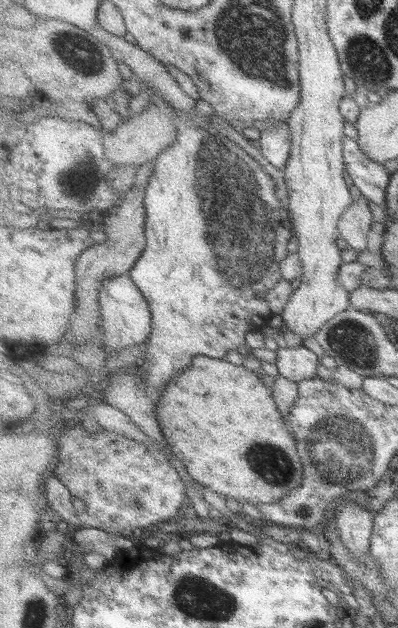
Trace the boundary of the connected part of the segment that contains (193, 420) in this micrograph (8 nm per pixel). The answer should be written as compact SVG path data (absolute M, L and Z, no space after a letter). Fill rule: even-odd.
M199 355L195 358L193 365L195 367L191 367L191 371L187 371L187 375L181 375L179 379L175 379L175 383L170 383L171 387L162 393L162 397L160 397L160 401L157 403L158 418L164 435L168 439L169 448L177 458L182 460L190 477L194 481L204 485L206 489L214 490L222 497L233 497L238 502L240 501L239 503L247 501L256 506L283 501L292 491L299 489L304 484L304 479L306 479L306 465L304 464L302 455L299 455L299 441L294 436L293 431L290 429L290 424L279 409L278 403L274 398L273 387L265 384L264 379L259 377L257 372L253 372L242 365L234 365L224 359Z

